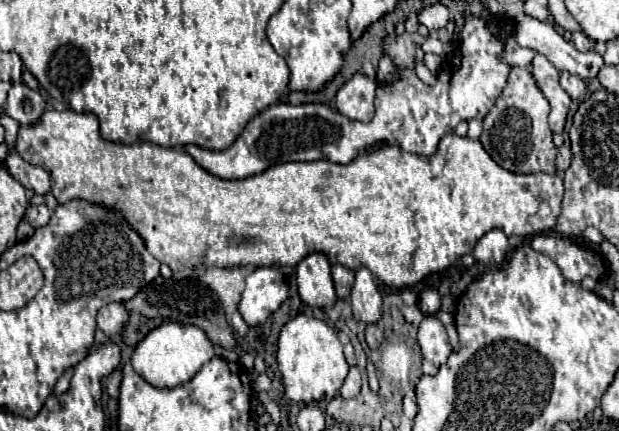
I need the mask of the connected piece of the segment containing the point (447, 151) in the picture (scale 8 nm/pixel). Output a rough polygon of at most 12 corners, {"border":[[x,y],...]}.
{"border":[[46,110],[45,205],[120,210],[162,262],[312,252],[410,288],[492,228],[552,230],[556,174],[478,140],[224,180]]}

